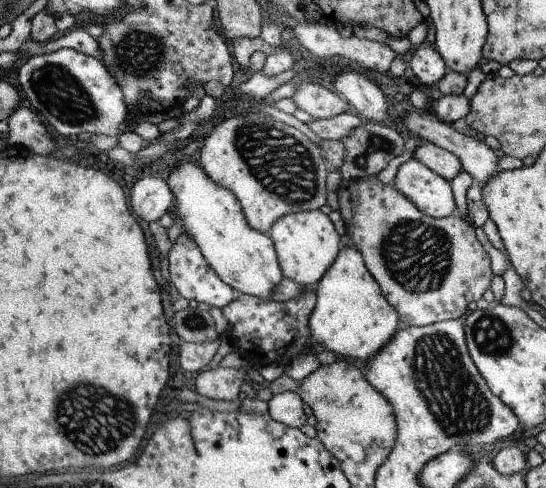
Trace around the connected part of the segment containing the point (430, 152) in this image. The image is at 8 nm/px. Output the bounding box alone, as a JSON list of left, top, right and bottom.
[409,141,462,181]

